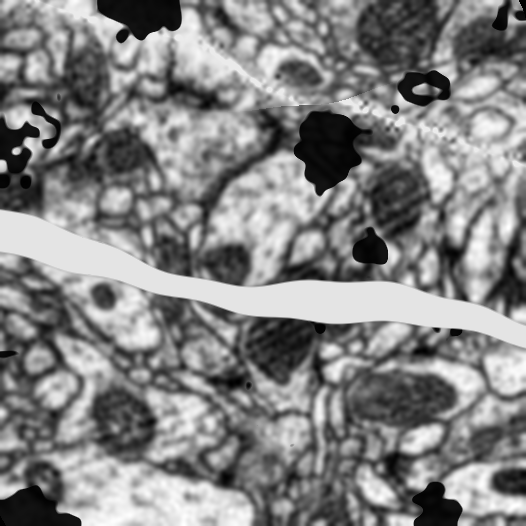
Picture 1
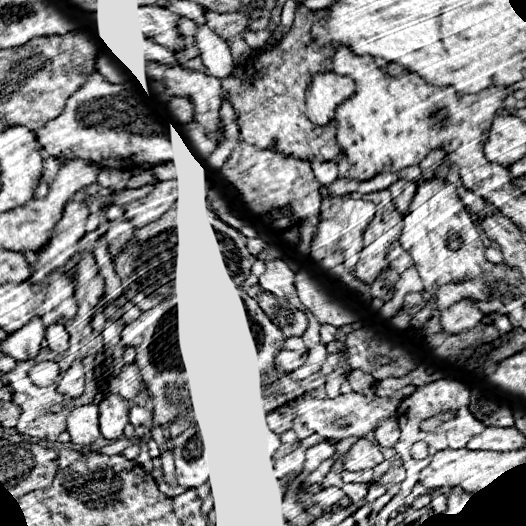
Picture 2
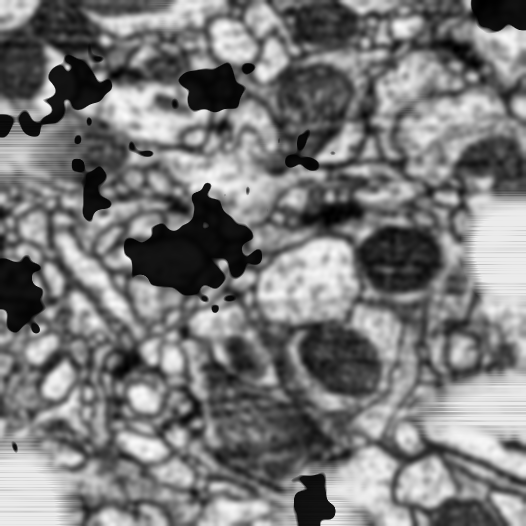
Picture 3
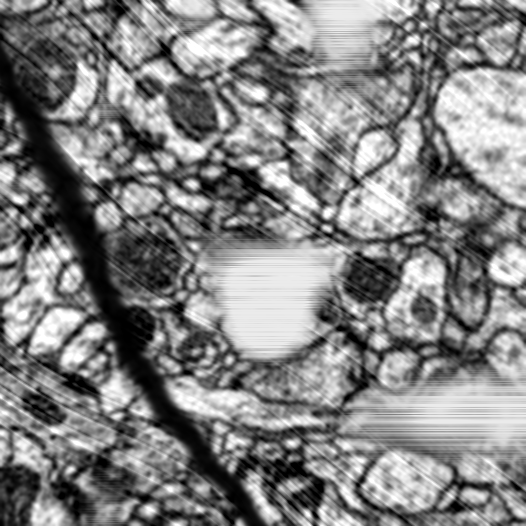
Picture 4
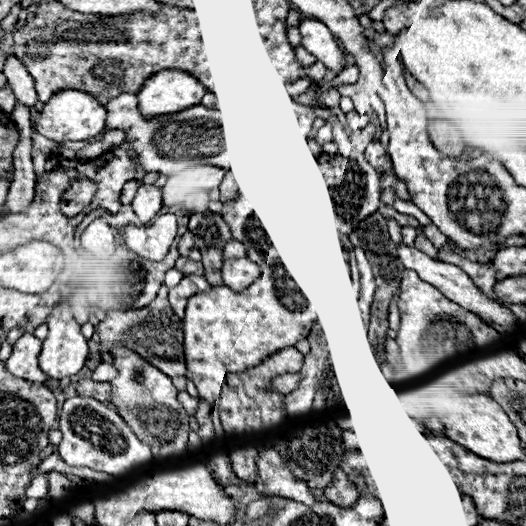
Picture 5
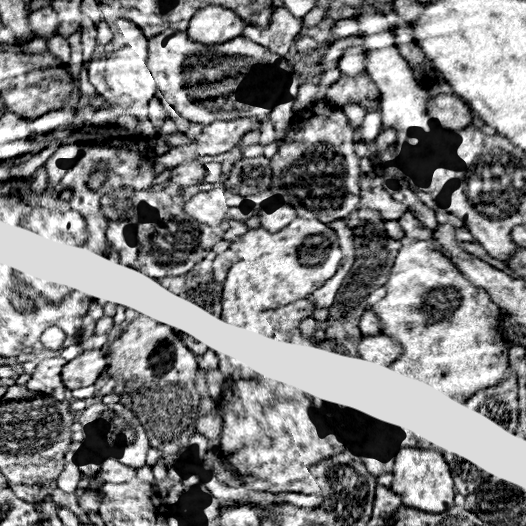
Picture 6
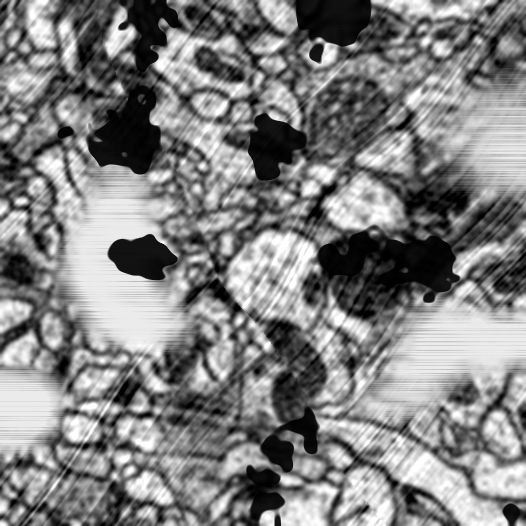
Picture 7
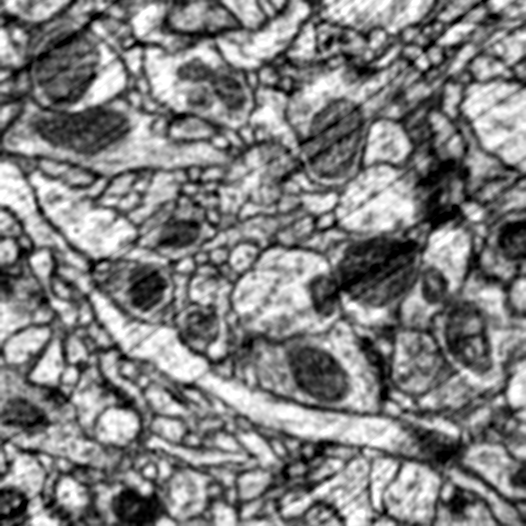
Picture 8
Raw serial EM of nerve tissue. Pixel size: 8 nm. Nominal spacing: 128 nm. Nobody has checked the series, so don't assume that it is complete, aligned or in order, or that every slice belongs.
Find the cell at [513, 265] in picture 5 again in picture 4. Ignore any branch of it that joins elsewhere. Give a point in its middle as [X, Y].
[511, 263]

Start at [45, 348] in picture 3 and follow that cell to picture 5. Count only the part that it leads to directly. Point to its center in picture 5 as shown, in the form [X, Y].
[23, 364]

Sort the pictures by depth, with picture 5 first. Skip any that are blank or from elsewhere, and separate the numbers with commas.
5, 6, 1, 2, 4, 8, 7, 3

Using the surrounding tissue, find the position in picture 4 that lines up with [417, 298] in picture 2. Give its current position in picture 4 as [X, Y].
[367, 341]

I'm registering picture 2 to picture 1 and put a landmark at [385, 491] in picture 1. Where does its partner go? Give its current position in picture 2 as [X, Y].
[150, 56]

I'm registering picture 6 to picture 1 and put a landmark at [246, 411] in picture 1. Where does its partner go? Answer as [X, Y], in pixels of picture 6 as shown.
[378, 142]

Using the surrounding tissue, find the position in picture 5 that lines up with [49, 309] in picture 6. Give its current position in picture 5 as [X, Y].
[29, 288]

